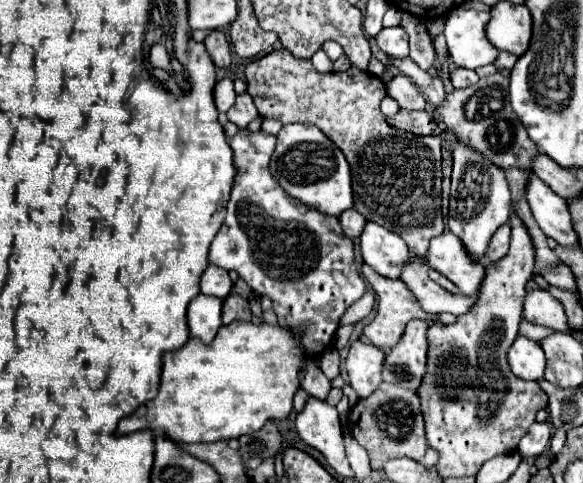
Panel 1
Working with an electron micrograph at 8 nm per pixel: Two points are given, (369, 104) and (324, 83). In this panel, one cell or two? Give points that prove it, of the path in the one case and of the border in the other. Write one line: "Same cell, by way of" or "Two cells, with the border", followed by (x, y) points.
Same cell, by way of (370, 97)

